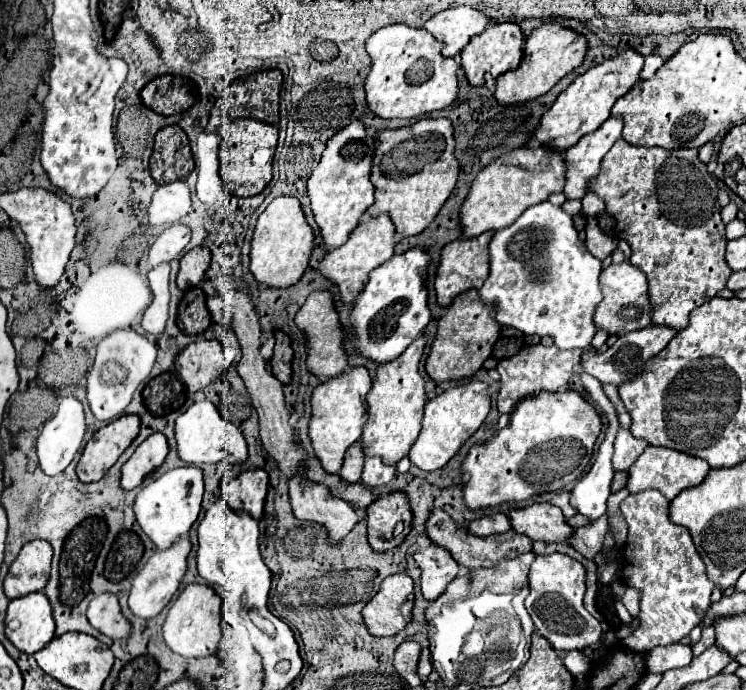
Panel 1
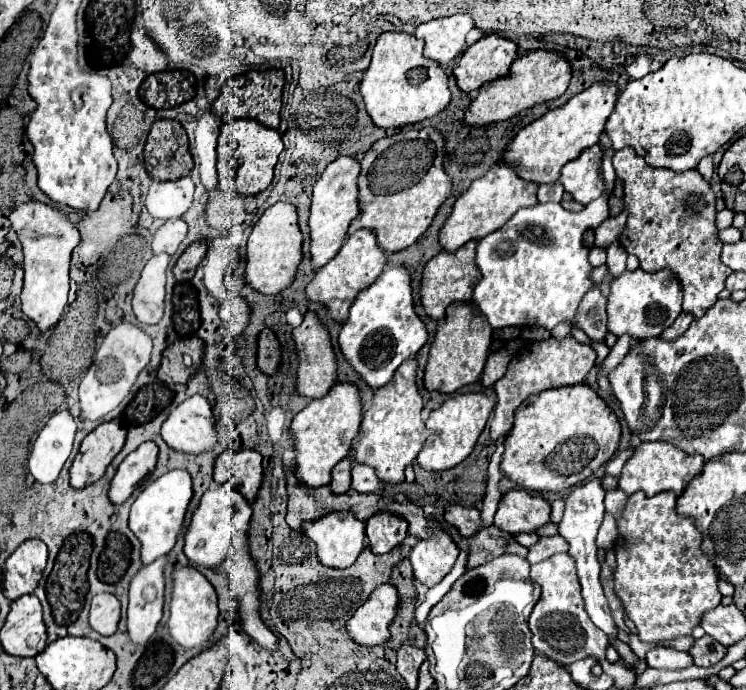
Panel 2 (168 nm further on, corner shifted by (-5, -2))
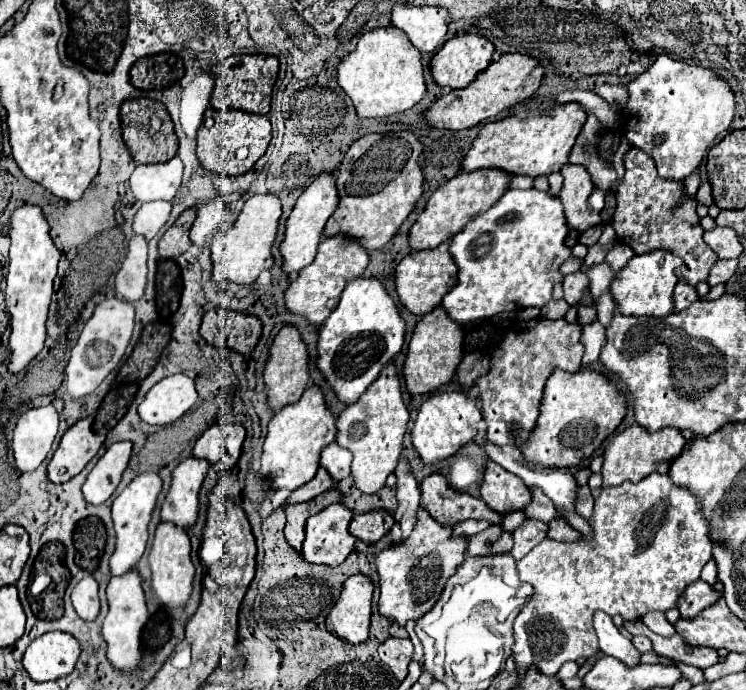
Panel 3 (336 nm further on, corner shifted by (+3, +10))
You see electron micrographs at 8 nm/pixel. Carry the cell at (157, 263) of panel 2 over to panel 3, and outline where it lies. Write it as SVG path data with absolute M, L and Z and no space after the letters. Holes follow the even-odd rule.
M134 236L128 246L128 256L120 266L120 272L116 274L116 290L128 302L136 302L144 296L148 282L146 260L148 260L148 240L144 236Z

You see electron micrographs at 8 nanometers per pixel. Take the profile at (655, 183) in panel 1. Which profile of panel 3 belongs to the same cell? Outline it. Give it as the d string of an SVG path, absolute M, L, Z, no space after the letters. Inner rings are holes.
M634 146L624 154L624 166L626 174L622 178L622 184L616 188L618 206L612 216L616 238L628 244L636 254L646 254L654 248L668 250L684 260L684 264L676 270L678 280L684 280L692 286L706 282L710 268L718 262L718 256L702 240L704 230L696 214L696 198L686 196L684 182L660 178L654 160Z

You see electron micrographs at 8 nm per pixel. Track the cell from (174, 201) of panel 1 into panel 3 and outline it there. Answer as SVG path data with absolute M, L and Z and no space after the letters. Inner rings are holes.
M174 156L164 164L140 164L130 176L130 188L140 202L172 202L182 182L182 160Z

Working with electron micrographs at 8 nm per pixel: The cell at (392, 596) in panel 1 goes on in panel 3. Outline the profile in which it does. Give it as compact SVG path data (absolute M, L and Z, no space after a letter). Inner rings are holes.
M354 574L344 582L342 594L326 616L326 628L334 636L358 644L368 640L372 616L374 582L370 576Z

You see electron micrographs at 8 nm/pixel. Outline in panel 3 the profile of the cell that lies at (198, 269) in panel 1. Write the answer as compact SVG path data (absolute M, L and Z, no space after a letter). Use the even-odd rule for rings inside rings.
M190 208L186 212L182 212L182 216L176 220L176 224L162 236L160 244L158 244L158 250L160 250L160 256L162 258L176 258L180 254L184 254L192 242L188 238L188 230L192 228L196 220L196 208Z

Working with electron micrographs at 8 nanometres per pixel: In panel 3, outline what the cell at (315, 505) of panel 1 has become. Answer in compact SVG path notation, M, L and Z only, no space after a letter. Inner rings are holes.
M330 504L308 518L302 556L312 564L342 564L356 546L356 538L348 532L352 516L354 512L344 504Z

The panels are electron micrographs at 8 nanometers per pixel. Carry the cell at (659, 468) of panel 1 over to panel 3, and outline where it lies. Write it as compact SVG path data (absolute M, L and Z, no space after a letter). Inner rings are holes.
M632 424L624 432L616 434L604 452L604 466L602 466L604 486L618 486L624 480L640 482L646 476L650 476L652 472L668 474L672 460L676 460L676 456L680 456L684 446L686 446L686 440L678 428L664 428L664 430L650 434L640 424Z

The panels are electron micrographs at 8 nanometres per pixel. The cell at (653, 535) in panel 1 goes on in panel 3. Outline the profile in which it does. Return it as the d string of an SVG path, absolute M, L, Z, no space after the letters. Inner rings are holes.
M656 472L638 484L624 482L614 488L602 488L588 522L594 532L592 541L566 544L546 538L518 562L520 580L534 588L528 604L514 620L514 660L520 674L532 664L544 674L556 674L566 660L596 654L600 650L592 620L596 610L604 610L610 616L622 614L624 620L640 620L652 610L666 612L676 608L676 600L682 596L684 588L700 578L702 566L712 558L712 544L700 504L686 488L674 486L668 476Z

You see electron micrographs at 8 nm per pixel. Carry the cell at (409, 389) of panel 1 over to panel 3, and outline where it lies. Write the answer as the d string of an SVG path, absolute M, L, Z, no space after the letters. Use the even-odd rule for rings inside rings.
M388 362L384 366L384 372L380 372L378 380L372 382L364 396L360 396L356 404L350 404L338 416L336 444L352 452L352 478L364 494L378 492L386 484L388 474L396 470L396 464L404 448L402 440L408 430L408 420L410 412L404 406L402 386L394 362Z

